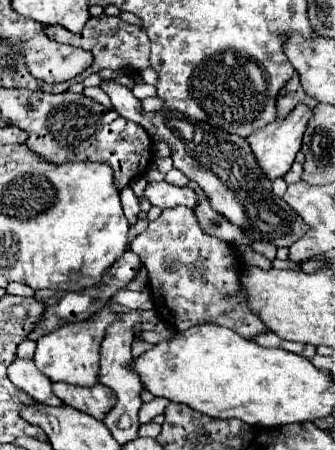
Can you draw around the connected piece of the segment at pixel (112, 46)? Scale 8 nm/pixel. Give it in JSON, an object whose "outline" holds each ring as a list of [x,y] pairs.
{"outline":[[[103,16],[103,18],[91,18],[83,32],[79,34],[73,34],[61,26],[45,26],[45,34],[55,40],[55,42],[61,42],[61,44],[69,44],[69,46],[77,46],[77,48],[83,48],[83,50],[91,50],[95,60],[91,64],[91,74],[95,72],[101,72],[105,68],[111,68],[111,70],[121,70],[121,68],[129,68],[131,74],[139,74],[145,66],[149,66],[149,48],[151,48],[151,42],[147,38],[147,34],[137,28],[137,26],[131,26],[127,22],[123,22],[121,18],[113,18],[113,16]]]}

